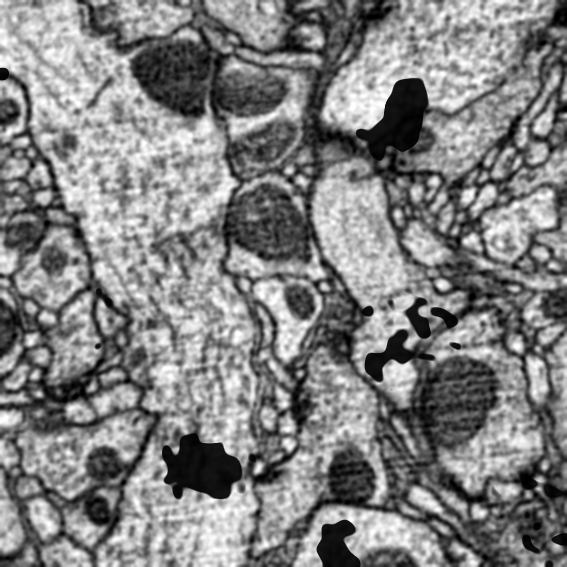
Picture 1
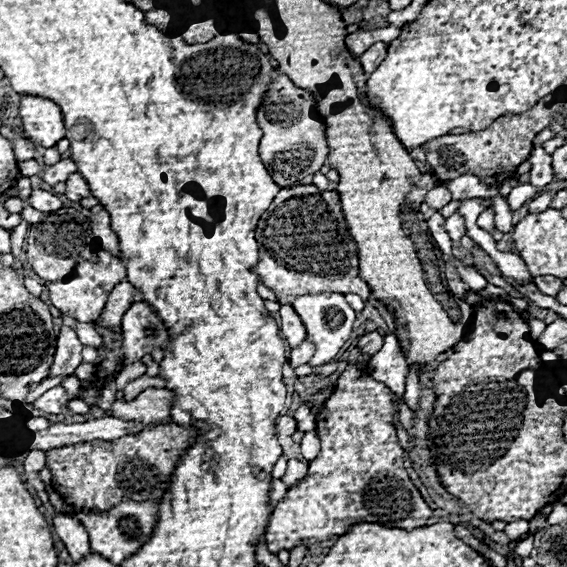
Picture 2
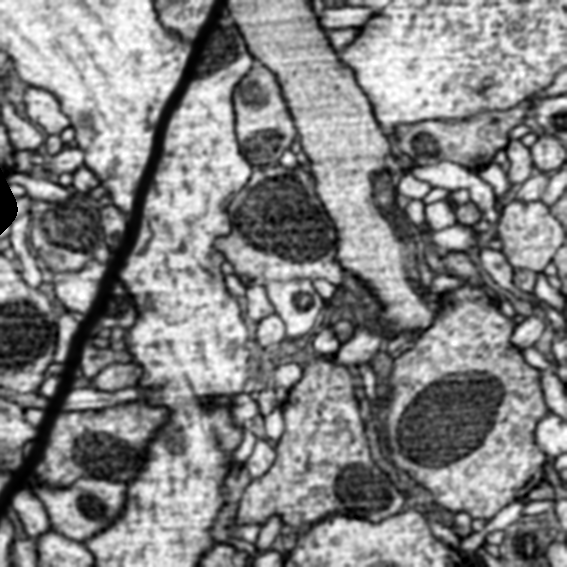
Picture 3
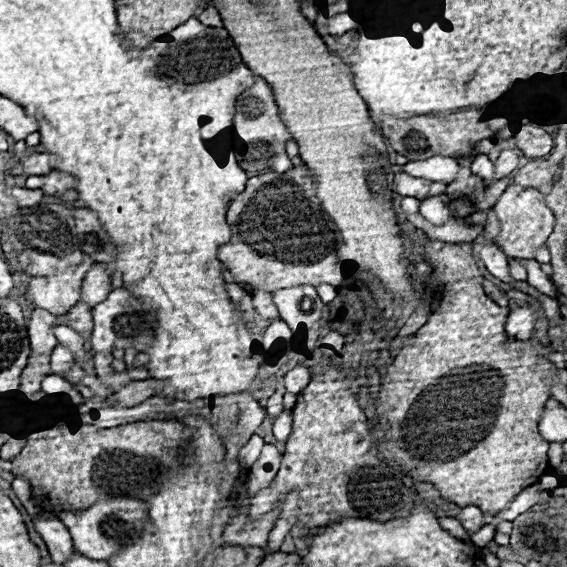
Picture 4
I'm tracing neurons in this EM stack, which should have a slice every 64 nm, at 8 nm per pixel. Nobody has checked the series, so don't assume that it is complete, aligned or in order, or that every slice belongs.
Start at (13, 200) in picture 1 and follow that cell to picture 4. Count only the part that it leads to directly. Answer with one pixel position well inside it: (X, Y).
(28, 198)

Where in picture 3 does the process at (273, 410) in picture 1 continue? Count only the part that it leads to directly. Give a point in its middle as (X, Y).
(245, 408)

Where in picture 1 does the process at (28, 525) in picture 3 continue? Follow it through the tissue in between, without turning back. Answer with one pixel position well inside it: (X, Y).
(46, 521)

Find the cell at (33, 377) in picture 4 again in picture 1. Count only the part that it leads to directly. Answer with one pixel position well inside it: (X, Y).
(0, 399)

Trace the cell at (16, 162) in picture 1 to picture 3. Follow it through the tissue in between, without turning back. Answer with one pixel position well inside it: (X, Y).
(66, 162)

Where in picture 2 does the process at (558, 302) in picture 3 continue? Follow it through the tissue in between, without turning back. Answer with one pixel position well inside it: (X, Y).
(566, 297)

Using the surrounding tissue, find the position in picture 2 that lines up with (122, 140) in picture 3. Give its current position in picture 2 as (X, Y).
(118, 148)

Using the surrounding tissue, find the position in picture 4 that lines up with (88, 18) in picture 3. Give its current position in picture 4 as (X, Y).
(49, 23)

